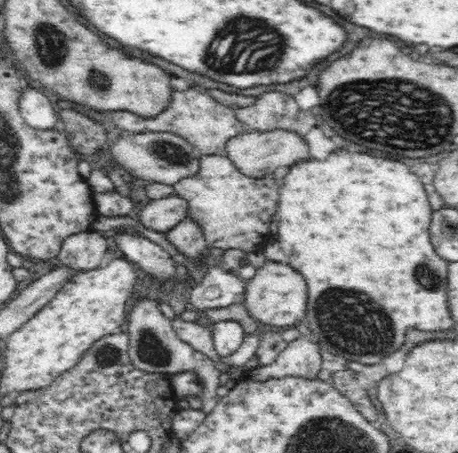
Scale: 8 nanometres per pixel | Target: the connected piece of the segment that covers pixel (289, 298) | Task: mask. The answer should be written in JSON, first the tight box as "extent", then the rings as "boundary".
{"extent":[242,260,307,326],"boundary":[[[265,260],[256,276],[245,281],[242,308],[248,316],[262,326],[288,326],[304,320],[307,292],[303,278],[287,264],[272,263]]]}

